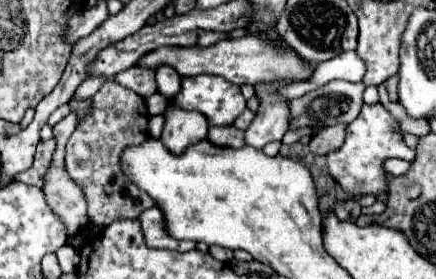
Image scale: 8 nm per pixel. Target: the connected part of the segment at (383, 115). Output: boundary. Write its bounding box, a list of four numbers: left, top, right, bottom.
[326,103,416,197]

